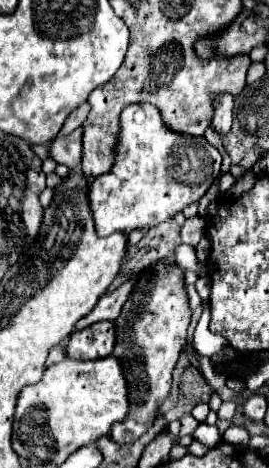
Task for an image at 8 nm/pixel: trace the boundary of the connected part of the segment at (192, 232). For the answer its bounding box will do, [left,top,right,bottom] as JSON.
[180,215,206,247]

